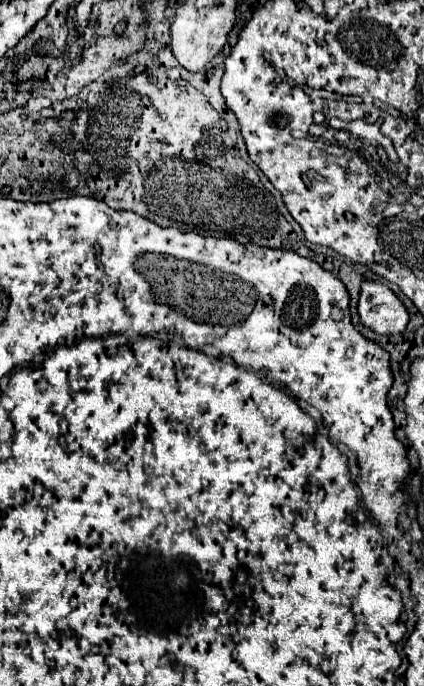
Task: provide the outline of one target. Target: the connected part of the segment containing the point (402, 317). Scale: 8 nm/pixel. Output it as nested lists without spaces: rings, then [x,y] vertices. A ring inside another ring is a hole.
[[[364,282],[358,300],[358,314],[366,328],[376,334],[402,334],[408,326],[408,310],[384,284]]]

